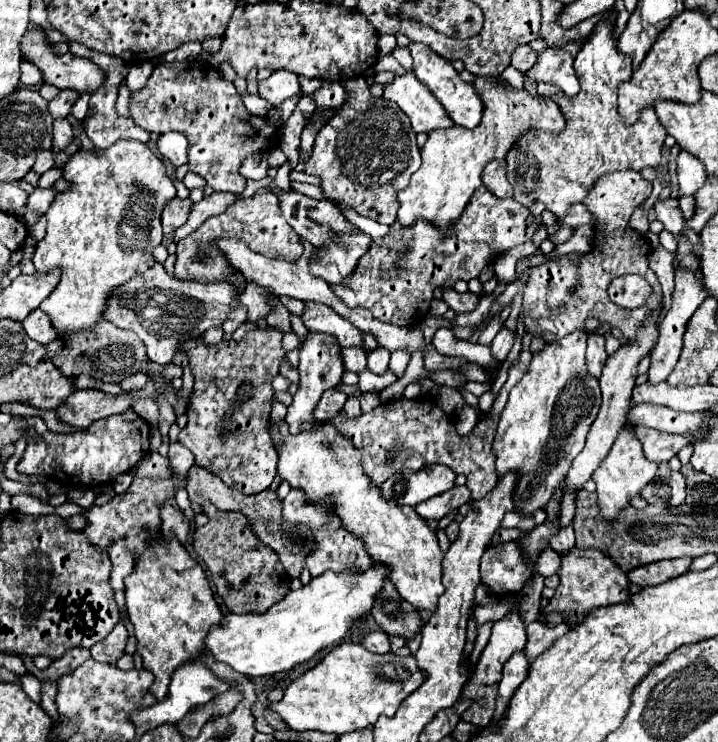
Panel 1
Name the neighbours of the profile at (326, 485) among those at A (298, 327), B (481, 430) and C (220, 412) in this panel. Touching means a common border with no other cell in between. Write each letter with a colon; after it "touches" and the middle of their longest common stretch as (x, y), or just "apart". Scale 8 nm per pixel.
A: apart
B: touches (358, 450)
C: touches (277, 463)

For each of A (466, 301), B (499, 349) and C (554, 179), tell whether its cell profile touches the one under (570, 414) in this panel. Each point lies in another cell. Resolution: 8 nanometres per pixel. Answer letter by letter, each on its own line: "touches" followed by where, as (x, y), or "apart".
A: apart
B: apart
C: apart

